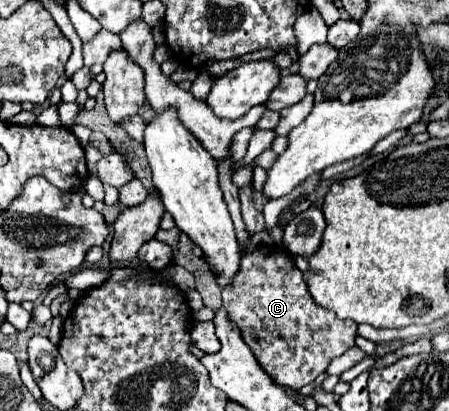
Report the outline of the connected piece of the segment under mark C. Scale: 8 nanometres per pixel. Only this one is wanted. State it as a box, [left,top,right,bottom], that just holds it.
[223,246,357,390]

